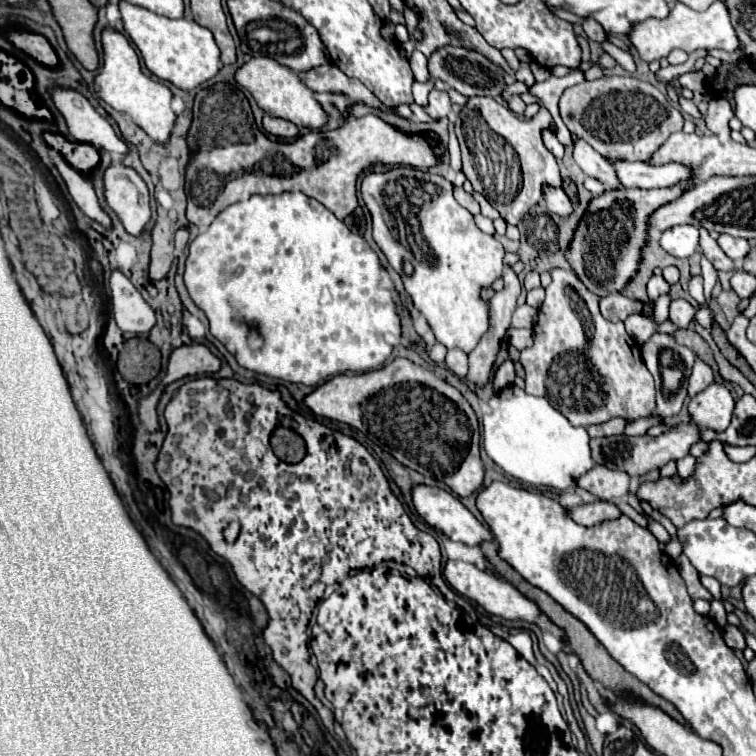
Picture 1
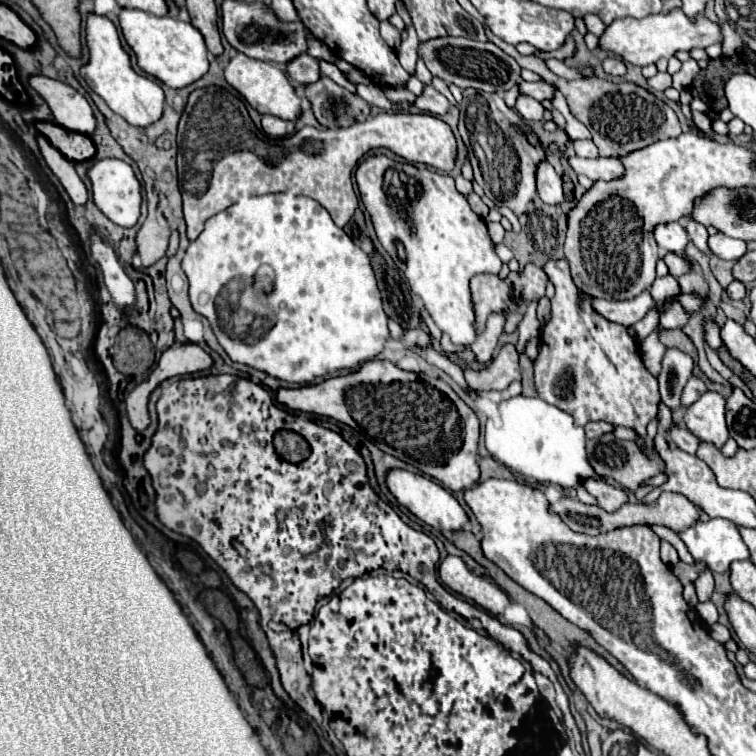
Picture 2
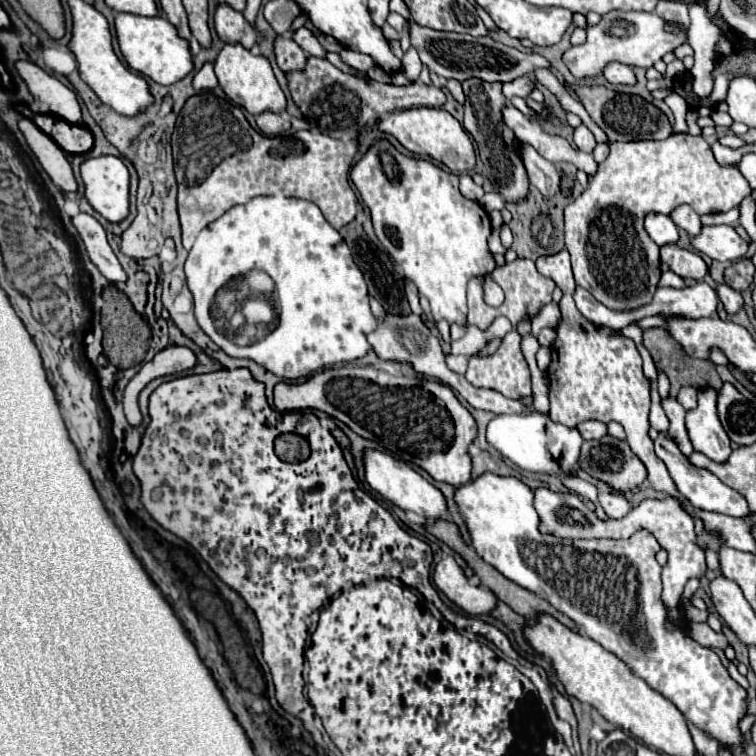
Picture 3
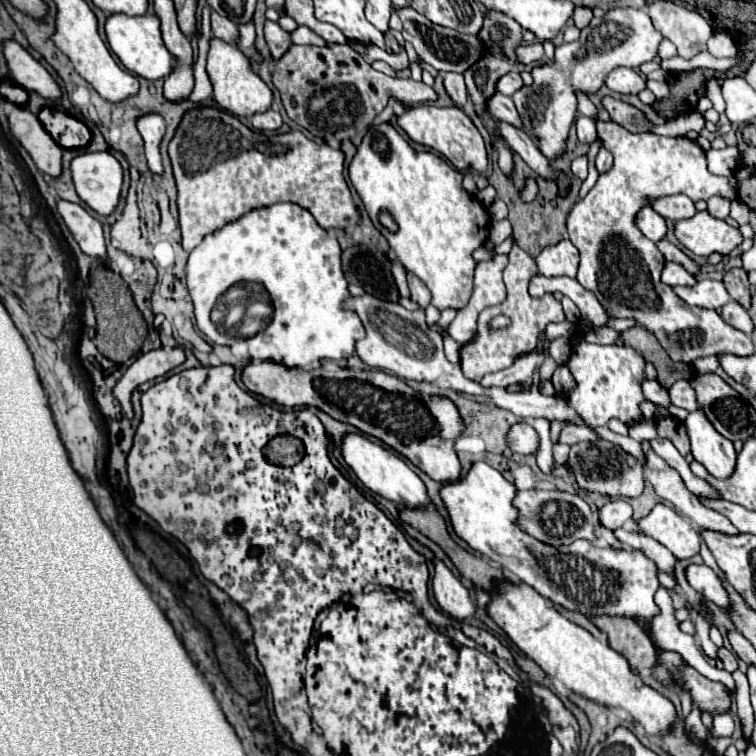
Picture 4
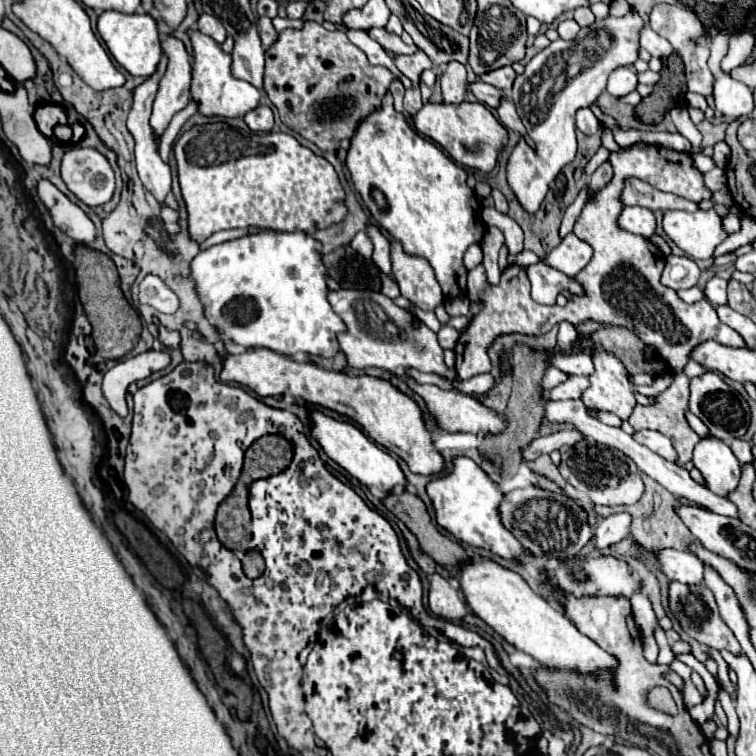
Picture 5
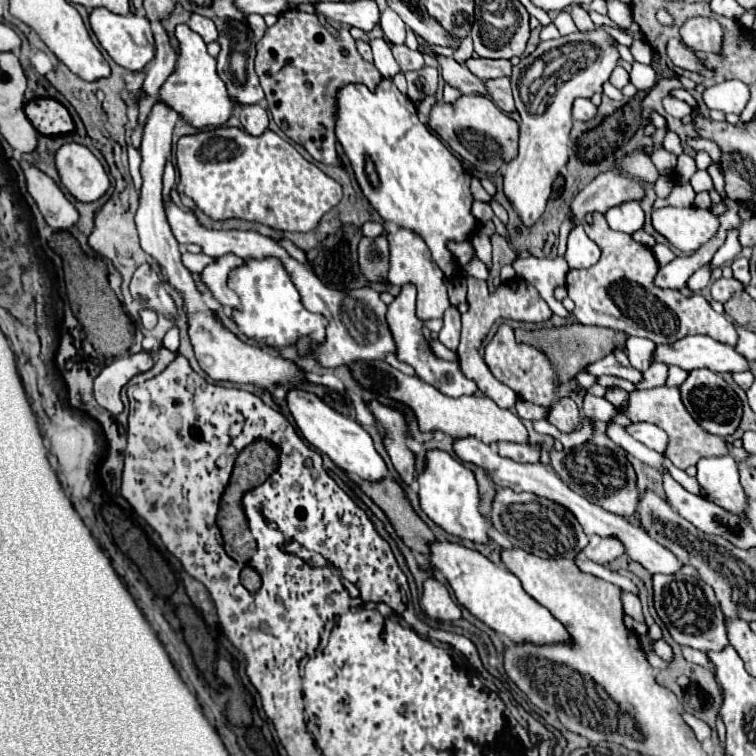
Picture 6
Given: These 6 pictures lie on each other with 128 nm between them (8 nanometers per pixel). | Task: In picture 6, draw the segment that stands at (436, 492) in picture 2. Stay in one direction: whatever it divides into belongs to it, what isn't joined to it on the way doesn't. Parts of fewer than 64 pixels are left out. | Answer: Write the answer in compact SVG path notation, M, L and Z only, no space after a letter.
M292 388L288 394L288 408L304 434L304 438L318 450L324 452L338 468L344 472L356 474L362 480L368 482L380 482L388 474L388 466L382 460L382 456L376 452L370 434L352 418L336 412L332 406L328 406L324 400L314 396L312 392L306 392L302 388Z

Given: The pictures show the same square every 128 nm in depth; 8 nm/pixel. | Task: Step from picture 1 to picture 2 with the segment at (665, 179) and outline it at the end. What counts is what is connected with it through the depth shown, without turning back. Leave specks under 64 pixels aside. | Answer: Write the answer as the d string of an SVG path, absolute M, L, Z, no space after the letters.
M570 158L570 166L576 174L586 174L590 180L618 180L624 176L624 166L616 158L596 158L596 160L584 160L584 158Z

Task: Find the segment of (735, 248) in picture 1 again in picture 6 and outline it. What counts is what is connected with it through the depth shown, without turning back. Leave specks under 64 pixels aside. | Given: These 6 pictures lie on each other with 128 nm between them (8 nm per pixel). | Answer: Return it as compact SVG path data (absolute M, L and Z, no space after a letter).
M658 208L652 212L652 224L670 244L684 254L696 252L718 232L718 218L700 208Z

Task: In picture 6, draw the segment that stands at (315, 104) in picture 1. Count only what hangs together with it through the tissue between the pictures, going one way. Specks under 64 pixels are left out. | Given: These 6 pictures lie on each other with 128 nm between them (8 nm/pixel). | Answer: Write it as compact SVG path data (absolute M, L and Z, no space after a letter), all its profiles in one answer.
M180 24L176 26L176 38L180 42L178 66L174 68L172 76L164 82L164 88L160 90L158 100L168 100L168 104L172 104L172 108L176 108L176 112L180 112L196 128L224 126L232 116L234 108L242 104L230 98L226 84L216 72L216 58L208 54L208 48L202 36L192 32L186 24Z

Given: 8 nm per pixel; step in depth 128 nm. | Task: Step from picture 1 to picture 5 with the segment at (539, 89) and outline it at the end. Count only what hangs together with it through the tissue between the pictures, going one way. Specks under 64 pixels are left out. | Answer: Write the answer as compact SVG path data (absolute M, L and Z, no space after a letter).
M504 66L504 68L498 68L498 70L494 70L494 72L484 74L484 76L482 76L482 82L492 84L492 86L508 92L508 90L512 88L512 84L514 84L514 78L516 78L516 72L512 70L512 66Z

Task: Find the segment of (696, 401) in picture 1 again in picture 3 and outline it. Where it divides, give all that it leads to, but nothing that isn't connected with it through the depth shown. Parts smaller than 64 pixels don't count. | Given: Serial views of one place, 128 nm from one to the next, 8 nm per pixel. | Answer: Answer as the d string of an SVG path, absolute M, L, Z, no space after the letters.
M702 388L698 392L698 406L686 412L686 428L696 452L706 454L714 462L726 462L732 448L730 438L718 420L716 396L718 392L712 388Z

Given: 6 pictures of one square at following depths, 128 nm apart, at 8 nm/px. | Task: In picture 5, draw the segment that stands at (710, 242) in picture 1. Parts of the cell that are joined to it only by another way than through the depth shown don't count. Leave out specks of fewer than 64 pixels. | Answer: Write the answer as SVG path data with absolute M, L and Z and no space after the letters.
M628 180L624 188L624 204L626 206L644 206L650 210L684 210L684 212L696 212L698 206L682 196L666 194L650 184L644 184L642 180Z

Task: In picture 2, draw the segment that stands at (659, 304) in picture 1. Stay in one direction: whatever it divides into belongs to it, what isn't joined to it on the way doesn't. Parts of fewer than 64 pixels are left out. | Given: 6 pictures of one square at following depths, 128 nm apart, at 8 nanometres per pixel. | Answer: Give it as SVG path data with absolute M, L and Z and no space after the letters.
M658 326L652 334L648 334L642 342L640 342L640 354L642 354L642 362L644 362L644 366L654 374L654 376L658 376L658 372L660 372L660 360L662 360L662 356L664 356L664 344L660 342L660 332L662 332L662 328Z

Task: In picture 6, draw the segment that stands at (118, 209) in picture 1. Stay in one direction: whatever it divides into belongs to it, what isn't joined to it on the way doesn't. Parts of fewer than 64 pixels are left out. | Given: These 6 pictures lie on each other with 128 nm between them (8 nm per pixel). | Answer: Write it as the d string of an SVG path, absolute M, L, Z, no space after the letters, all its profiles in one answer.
M64 144L56 152L56 168L66 190L80 202L96 202L110 188L102 162L82 144Z

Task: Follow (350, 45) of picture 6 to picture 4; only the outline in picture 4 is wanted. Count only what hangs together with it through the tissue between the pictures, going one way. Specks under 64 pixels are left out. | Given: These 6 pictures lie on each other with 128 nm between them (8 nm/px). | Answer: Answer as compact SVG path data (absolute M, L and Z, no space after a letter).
M292 44L292 48L276 62L274 86L280 90L288 116L330 144L340 144L354 132L366 130L386 108L390 94L404 106L438 100L434 88L426 86L424 82L414 82L412 78L390 78L382 72L376 72L348 44L330 44L326 48Z

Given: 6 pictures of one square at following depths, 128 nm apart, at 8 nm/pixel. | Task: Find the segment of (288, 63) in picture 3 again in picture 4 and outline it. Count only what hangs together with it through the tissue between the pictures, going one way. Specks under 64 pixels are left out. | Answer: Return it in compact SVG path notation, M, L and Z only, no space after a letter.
M268 20L268 22L266 22L266 26L264 26L264 36L266 36L268 48L270 48L270 52L272 52L272 58L274 58L274 60L280 60L280 58L288 52L290 44L292 44L290 34L288 34L288 32L284 32L284 30L280 28L280 24L270 22L270 20Z

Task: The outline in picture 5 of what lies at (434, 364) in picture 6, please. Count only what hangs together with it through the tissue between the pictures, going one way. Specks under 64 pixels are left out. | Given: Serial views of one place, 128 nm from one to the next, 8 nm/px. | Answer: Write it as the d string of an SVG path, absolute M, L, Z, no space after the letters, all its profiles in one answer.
M480 374L480 376L474 376L470 380L462 380L460 384L454 384L454 386L464 394L472 394L472 392L484 394L496 386L496 378L492 374Z

